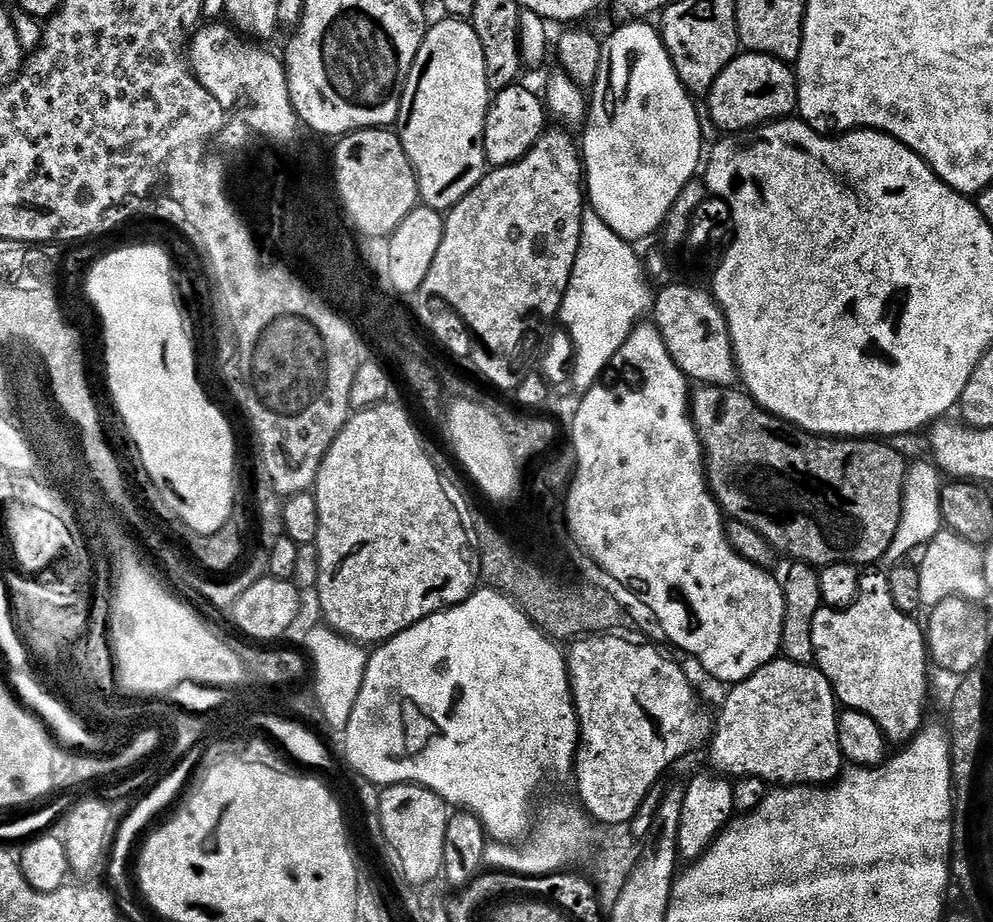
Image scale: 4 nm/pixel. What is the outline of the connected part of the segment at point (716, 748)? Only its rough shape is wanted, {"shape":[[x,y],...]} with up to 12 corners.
{"shape":[[773,658],[727,689],[717,773],[768,786],[841,775],[838,701]]}

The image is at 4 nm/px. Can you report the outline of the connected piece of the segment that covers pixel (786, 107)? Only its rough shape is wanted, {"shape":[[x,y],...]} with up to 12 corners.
{"shape":[[772,54],[733,55],[707,89],[728,134],[794,108],[794,76]]}

